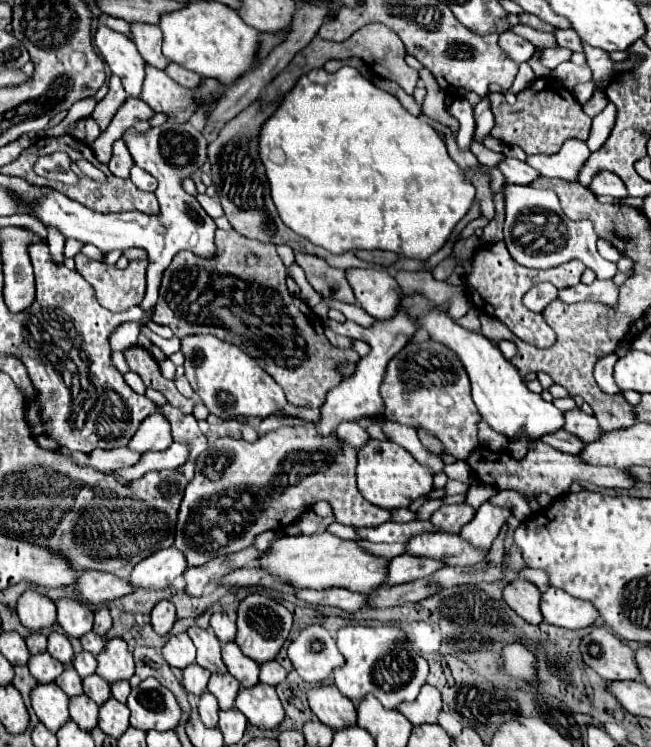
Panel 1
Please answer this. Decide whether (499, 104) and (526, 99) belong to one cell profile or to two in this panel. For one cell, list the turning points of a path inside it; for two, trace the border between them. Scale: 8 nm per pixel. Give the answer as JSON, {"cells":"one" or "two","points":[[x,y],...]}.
{"cells":"one","points":[[508,109]]}

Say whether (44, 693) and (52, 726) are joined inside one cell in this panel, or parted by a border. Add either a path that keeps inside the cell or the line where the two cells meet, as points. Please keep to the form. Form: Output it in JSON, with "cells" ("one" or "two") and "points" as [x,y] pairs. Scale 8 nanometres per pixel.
{"cells":"one","points":[[52,710]]}

